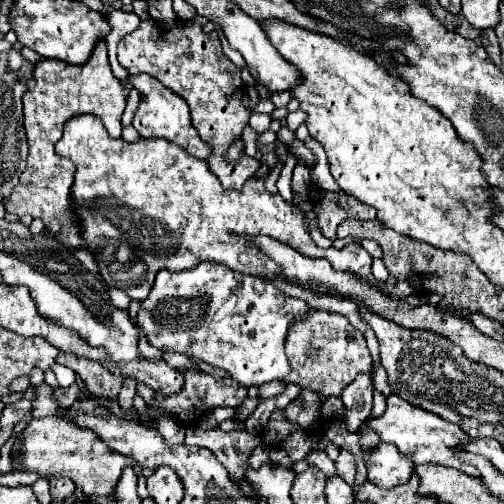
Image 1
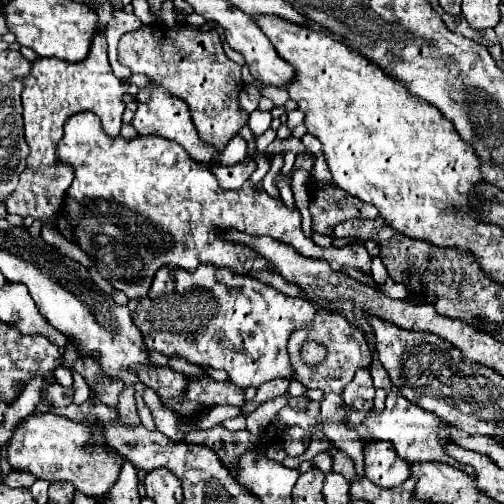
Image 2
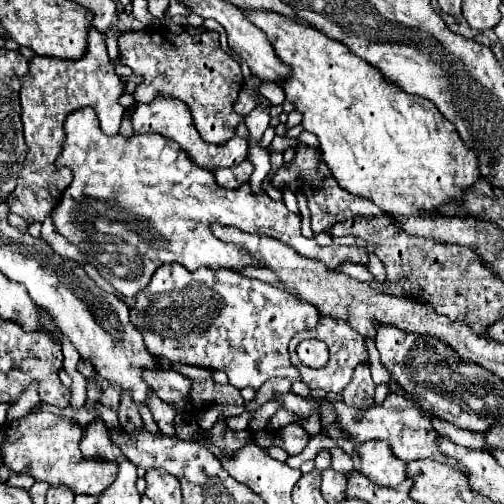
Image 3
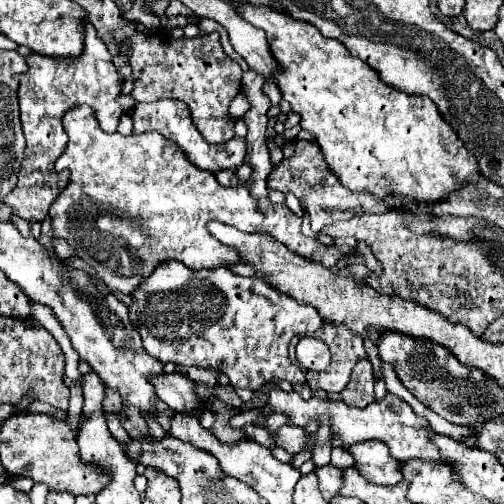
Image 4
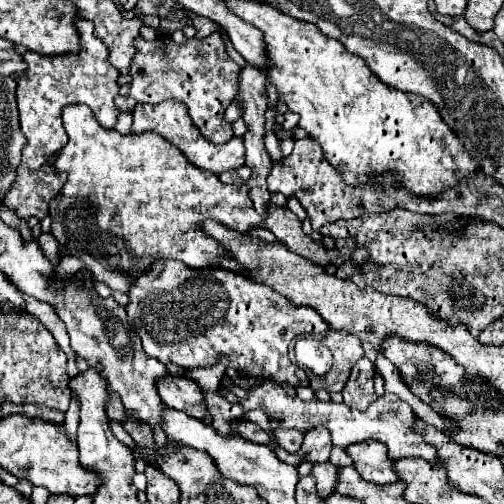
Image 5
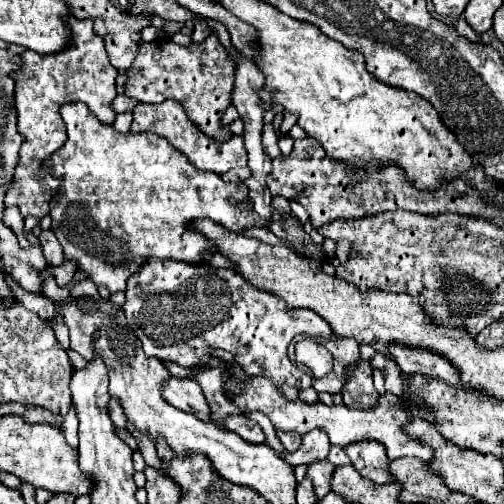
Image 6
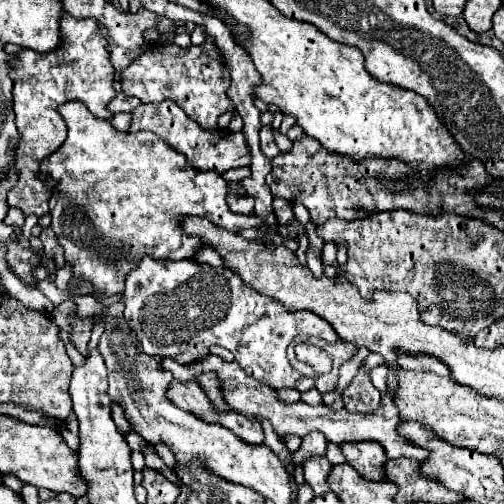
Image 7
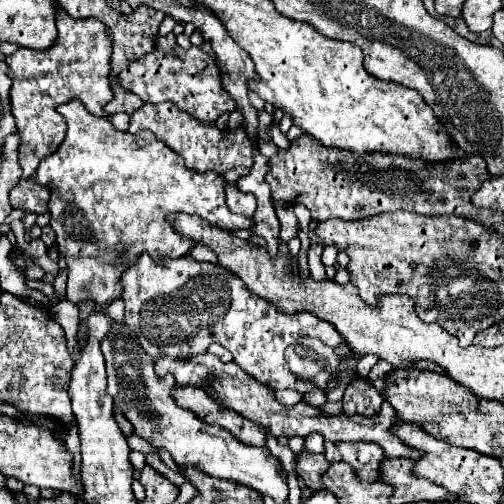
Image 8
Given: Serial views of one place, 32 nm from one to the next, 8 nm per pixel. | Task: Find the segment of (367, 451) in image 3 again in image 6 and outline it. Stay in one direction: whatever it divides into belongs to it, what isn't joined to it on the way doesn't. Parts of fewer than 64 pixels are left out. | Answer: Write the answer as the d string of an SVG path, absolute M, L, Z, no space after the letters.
M374 440L362 444L348 444L344 446L344 452L362 478L376 484L392 482L392 476L388 476L388 456L382 444L376 444Z

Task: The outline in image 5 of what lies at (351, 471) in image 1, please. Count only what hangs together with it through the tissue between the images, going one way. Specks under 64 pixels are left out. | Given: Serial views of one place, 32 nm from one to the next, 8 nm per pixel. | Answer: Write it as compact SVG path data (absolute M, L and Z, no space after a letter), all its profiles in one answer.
M332 448L332 452L330 452L330 462L332 464L336 464L338 468L340 466L348 466L348 464L352 464L352 458L350 456L346 456L346 450L344 448Z

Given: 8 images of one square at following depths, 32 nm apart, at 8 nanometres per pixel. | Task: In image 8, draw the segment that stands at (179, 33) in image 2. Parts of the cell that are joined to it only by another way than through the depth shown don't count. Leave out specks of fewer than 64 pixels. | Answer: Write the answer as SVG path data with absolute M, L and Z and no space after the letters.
M204 42L202 46L192 46L188 50L176 46L168 54L154 50L124 68L124 72L120 72L120 80L126 90L138 94L144 102L170 100L180 110L196 116L200 122L214 122L220 114L236 108L236 102L220 86L220 68L216 66L210 42Z

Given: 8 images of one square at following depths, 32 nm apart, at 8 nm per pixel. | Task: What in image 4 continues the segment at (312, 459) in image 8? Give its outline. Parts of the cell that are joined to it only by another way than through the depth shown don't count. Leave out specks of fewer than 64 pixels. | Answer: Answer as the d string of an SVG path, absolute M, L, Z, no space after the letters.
M332 464L328 466L316 466L314 474L318 476L318 482L320 482L320 494L324 496L324 500L332 500L332 496L338 496L338 490L340 490L340 470L334 468Z

